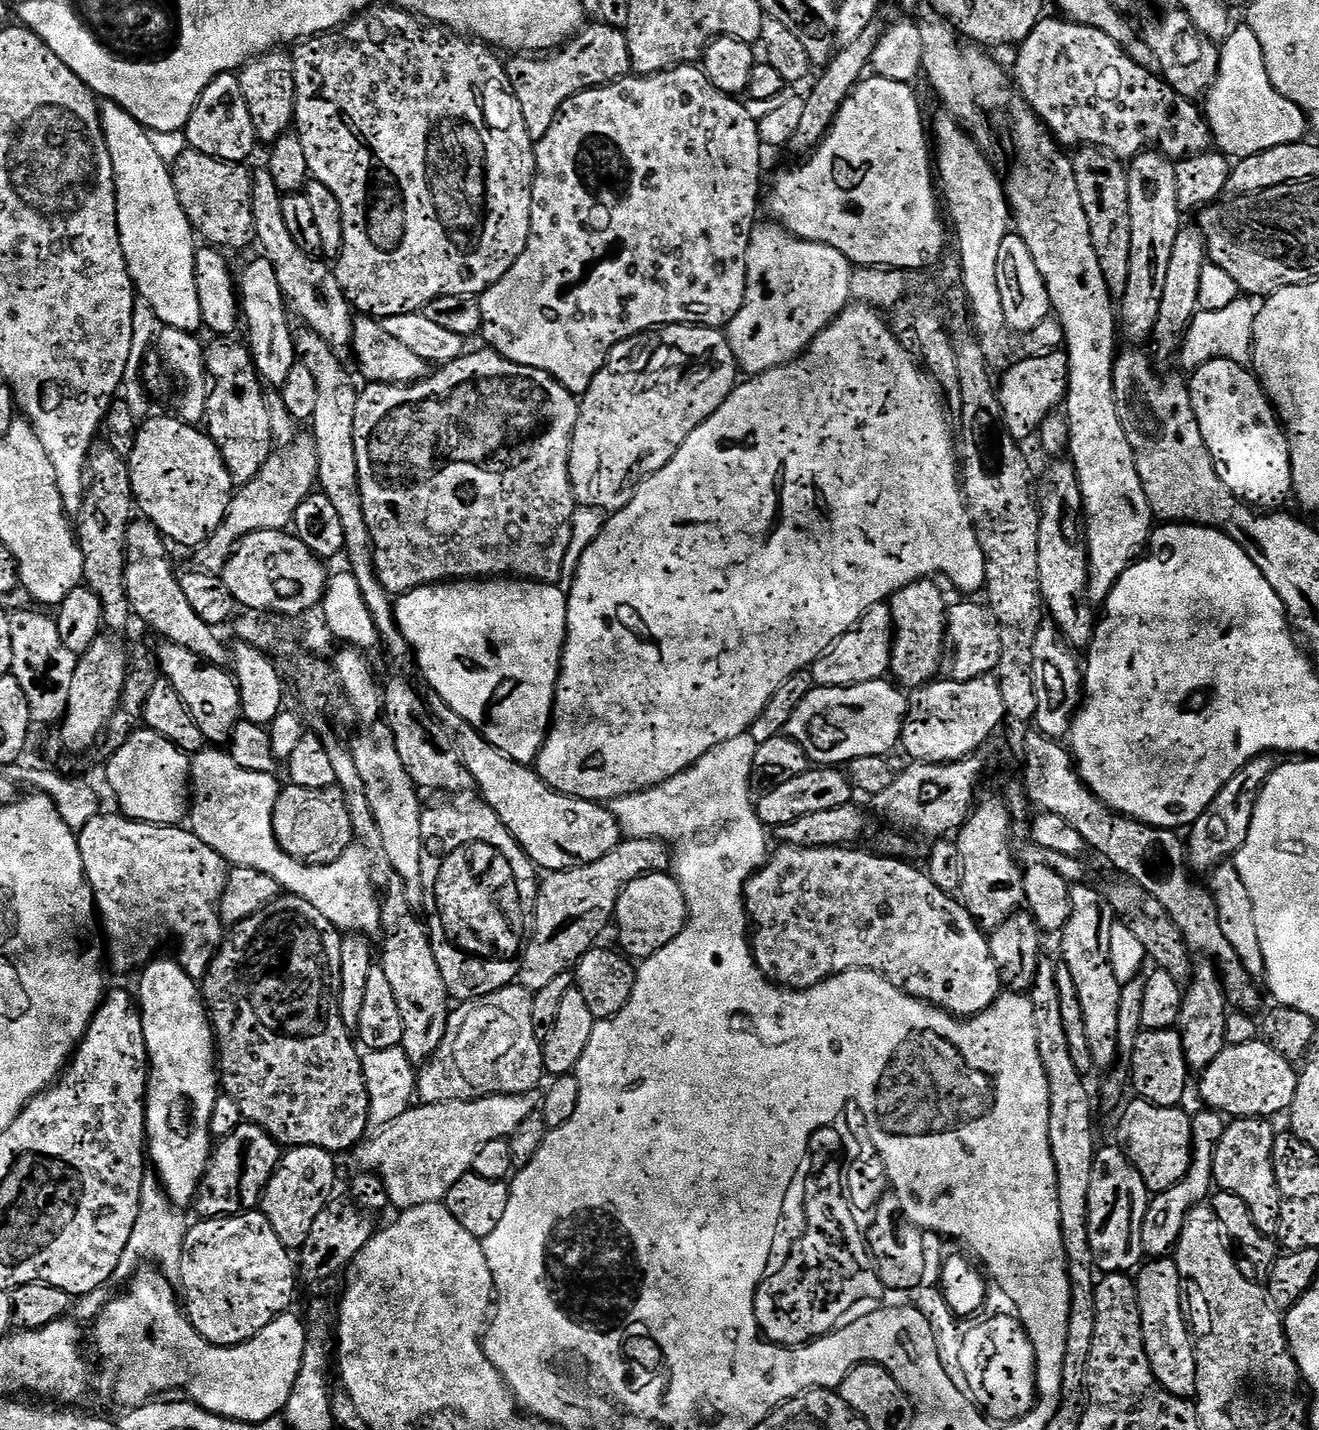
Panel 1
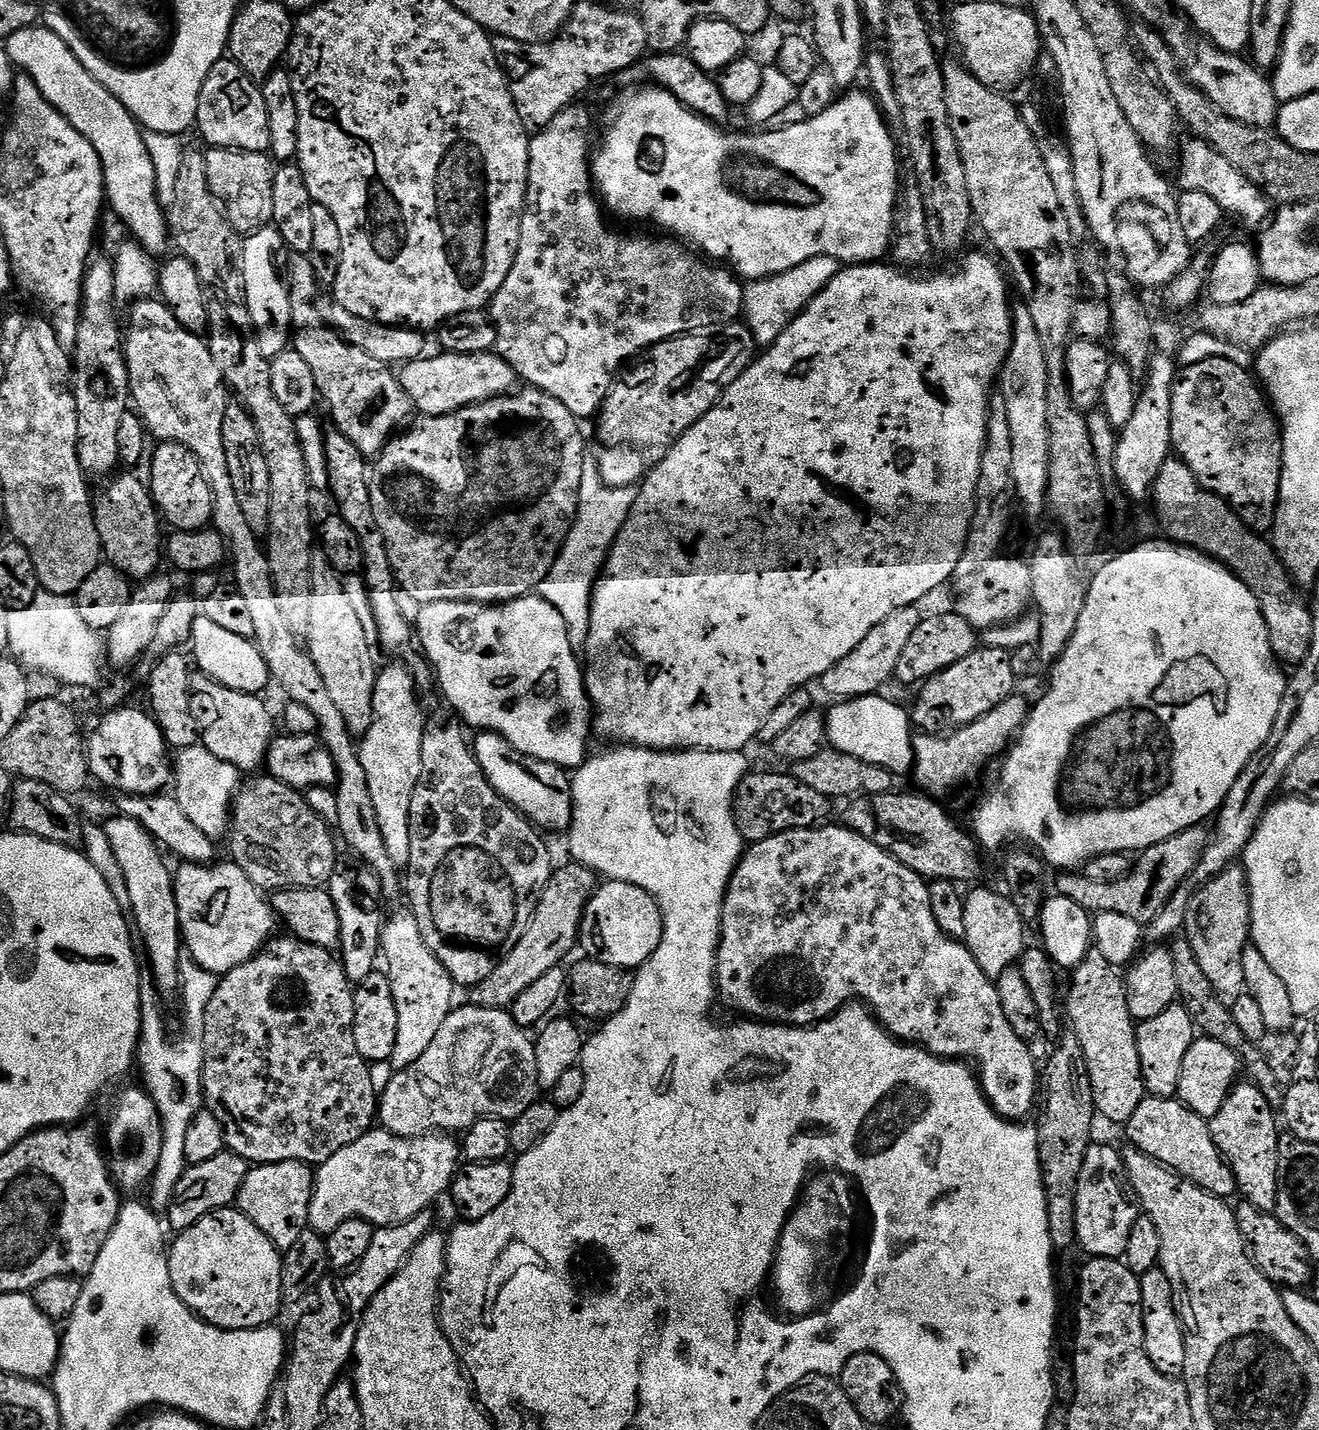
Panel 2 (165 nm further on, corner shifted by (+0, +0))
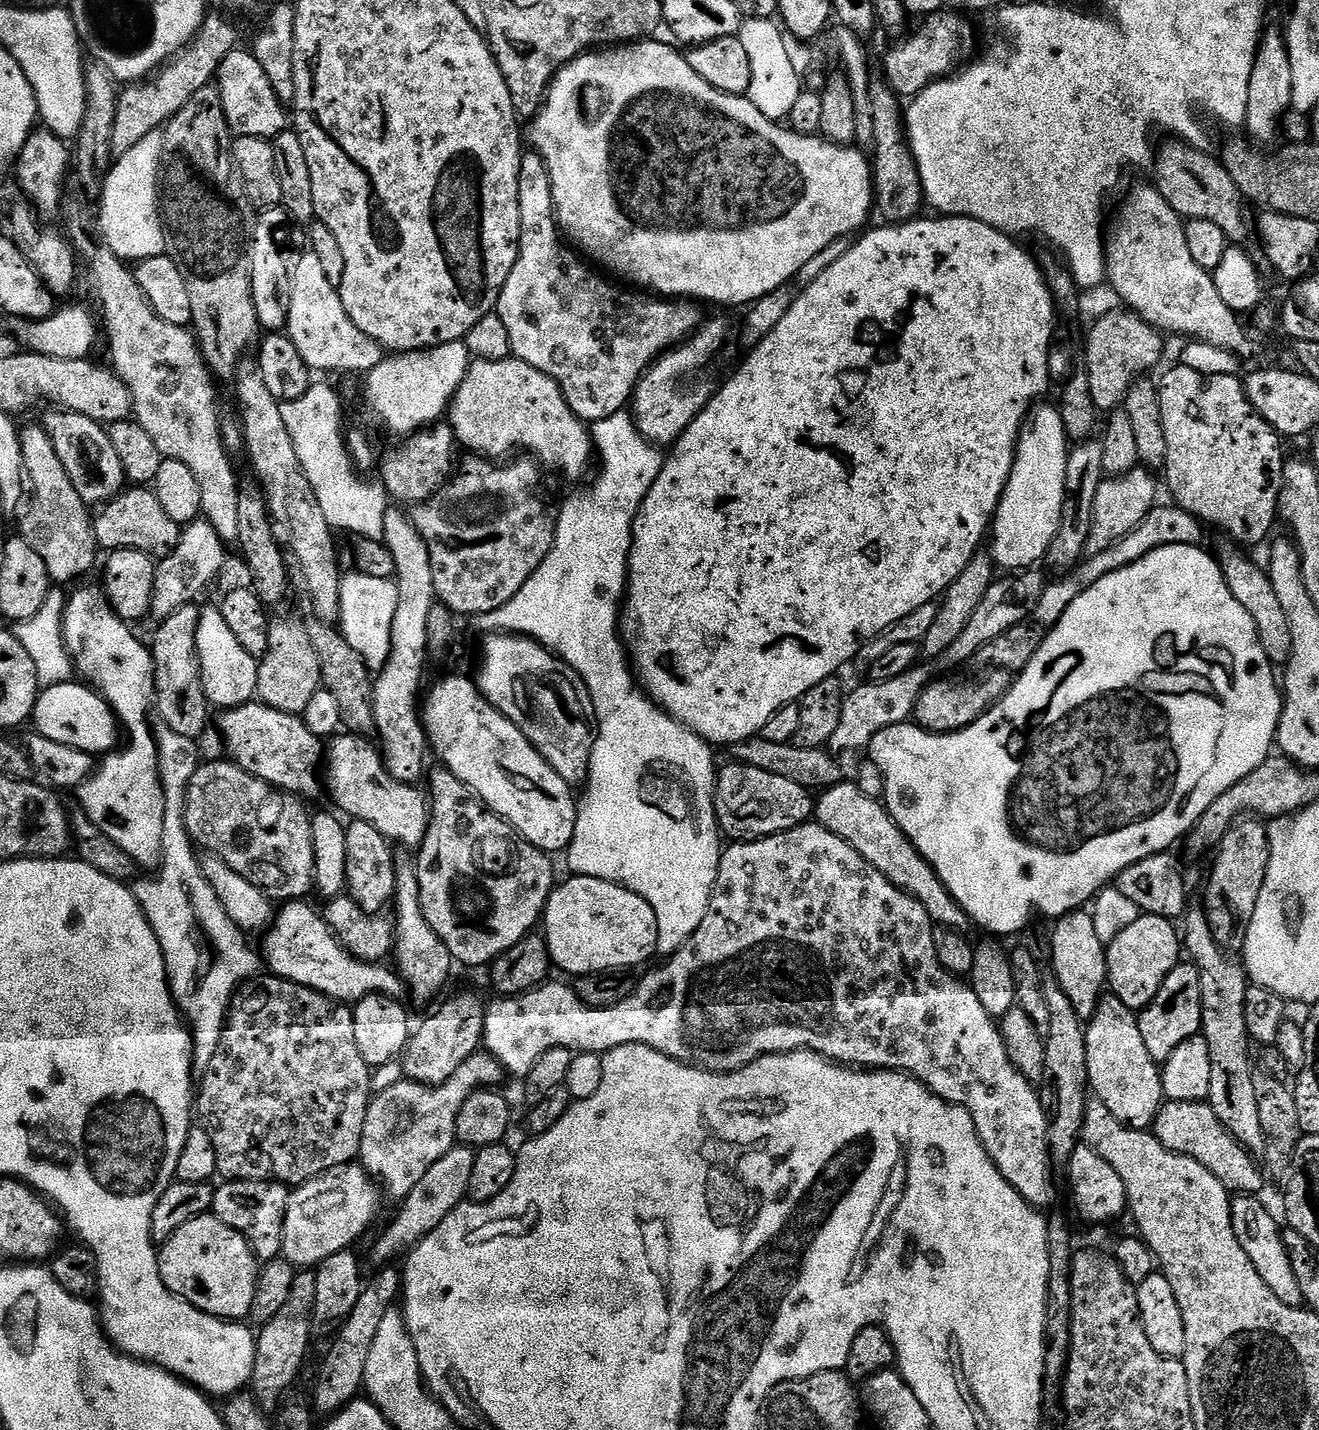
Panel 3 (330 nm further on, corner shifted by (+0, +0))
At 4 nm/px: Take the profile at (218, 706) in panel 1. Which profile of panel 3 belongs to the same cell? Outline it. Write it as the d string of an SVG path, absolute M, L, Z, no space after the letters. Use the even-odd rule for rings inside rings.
M259 702L240 704L219 714L220 732L228 751L225 753L232 763L289 794L305 799L314 798L319 792L321 795L322 782L317 770L322 758L322 744L305 726L303 717L287 716Z

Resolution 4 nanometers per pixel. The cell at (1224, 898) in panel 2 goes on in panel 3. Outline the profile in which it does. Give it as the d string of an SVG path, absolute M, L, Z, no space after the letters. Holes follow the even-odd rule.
M1260 818L1236 821L1212 858L1202 907L1208 913L1208 925L1216 941L1226 950L1240 950L1244 947L1250 918L1254 918L1254 906L1258 906L1258 894L1262 894L1266 882L1266 866L1270 866L1270 838L1265 821Z

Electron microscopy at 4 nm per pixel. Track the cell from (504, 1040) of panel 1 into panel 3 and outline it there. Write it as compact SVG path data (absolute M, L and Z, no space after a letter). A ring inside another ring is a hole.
M481 1050L475 1052L470 1058L466 1058L466 1062L462 1062L462 1066L458 1066L458 1070L454 1070L454 1074L450 1074L446 1082L433 1086L415 1084L403 1078L390 1090L383 1090L373 1095L366 1110L366 1126L362 1126L359 1163L387 1195L389 1192L396 1202L402 1202L410 1194L410 1190L418 1186L419 1180L426 1175L426 1170L430 1170L430 1166L434 1166L434 1162L442 1158L446 1146L457 1143L456 1123L458 1122L458 1110L462 1110L462 1102L466 1102L466 1098L470 1098L470 1094L475 1092L499 1089L501 1087L499 1084L503 1080L506 1080L504 1067L494 1057L489 1056L487 1051Z

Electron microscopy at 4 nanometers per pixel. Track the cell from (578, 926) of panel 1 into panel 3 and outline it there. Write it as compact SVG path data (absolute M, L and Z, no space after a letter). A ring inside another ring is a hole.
M456 996L448 1000L433 1016L428 1016L420 1025L415 1025L409 1035L408 1047L404 1050L402 1065L404 1075L416 1084L438 1085L446 1082L466 1058L481 1051L484 1041L485 1001L476 996Z

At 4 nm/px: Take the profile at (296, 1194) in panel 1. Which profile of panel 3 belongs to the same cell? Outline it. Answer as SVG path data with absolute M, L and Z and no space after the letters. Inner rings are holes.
M229 1180L221 1185L214 1194L211 1215L230 1226L230 1230L246 1237L257 1261L281 1259L282 1226L286 1222L289 1185L266 1180Z

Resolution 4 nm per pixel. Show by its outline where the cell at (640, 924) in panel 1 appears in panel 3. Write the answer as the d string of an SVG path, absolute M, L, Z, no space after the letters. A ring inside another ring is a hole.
M575 874L569 875L567 878L569 880L566 881L565 884L562 884L562 882L557 883L552 889L548 901L544 904L544 914L542 917L542 935L550 952L552 963L557 969L561 968L562 971L569 972L569 977L572 978L589 976L592 972L636 970L636 967L638 967L639 964L644 964L651 958L651 956L655 957L657 955L656 943L658 942L658 918L654 914L650 902L646 902L644 898L631 892L629 888L623 888L621 884L611 884L609 880L599 880L598 878L577 876Z

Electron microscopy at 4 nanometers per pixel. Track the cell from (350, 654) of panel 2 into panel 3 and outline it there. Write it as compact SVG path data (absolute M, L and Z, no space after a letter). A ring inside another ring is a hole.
M241 367L234 387L236 400L240 403L238 420L244 430L244 452L252 463L256 483L268 499L268 515L287 551L296 555L304 588L312 599L311 611L321 620L335 621L340 614L342 571L336 566L336 546L332 542L334 530L327 524L326 514L322 514L314 490L298 462L290 430L286 430L286 422L282 422L281 403L266 390L262 374L255 367Z

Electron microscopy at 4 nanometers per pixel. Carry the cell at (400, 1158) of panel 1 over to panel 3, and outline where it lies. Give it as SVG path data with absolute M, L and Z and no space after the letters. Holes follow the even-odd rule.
M356 1162L337 1168L335 1172L325 1172L324 1175L299 1185L289 1195L286 1206L286 1222L282 1226L283 1259L297 1270L312 1270L317 1264L330 1258L330 1254L349 1251L353 1247L352 1243L375 1222L376 1215L380 1212L380 1196L382 1197L381 1189Z

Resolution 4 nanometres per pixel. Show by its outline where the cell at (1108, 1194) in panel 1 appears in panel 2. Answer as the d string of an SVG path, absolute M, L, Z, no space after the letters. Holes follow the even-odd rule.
M1100 1142L1092 1143L1082 1161L1082 1174L1078 1174L1076 1244L1084 1247L1089 1257L1119 1260L1130 1242L1130 1230L1134 1230L1134 1222L1140 1215L1140 1199L1134 1186L1130 1186L1130 1174L1126 1174L1121 1149Z

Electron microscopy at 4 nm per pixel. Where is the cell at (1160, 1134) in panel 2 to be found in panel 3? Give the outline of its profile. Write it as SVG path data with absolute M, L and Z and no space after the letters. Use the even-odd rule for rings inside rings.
M1168 1100L1160 1105L1154 1134L1166 1150L1174 1150L1174 1154L1182 1154L1186 1158L1194 1158L1194 1162L1202 1162L1222 1186L1226 1186L1229 1193L1242 1196L1256 1196L1264 1188L1264 1176L1261 1165L1254 1161L1253 1153L1242 1147L1231 1134L1218 1122L1218 1114L1207 1102L1174 1102Z

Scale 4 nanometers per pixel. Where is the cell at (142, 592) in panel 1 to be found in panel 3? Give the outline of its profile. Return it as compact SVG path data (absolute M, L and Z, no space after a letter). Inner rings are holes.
M48 410L42 421L42 427L48 433L50 442L54 446L54 454L58 454L62 466L66 466L66 474L70 482L74 482L74 490L78 490L84 504L103 506L125 491L126 481L122 462L114 451L105 425L86 418L86 414Z

